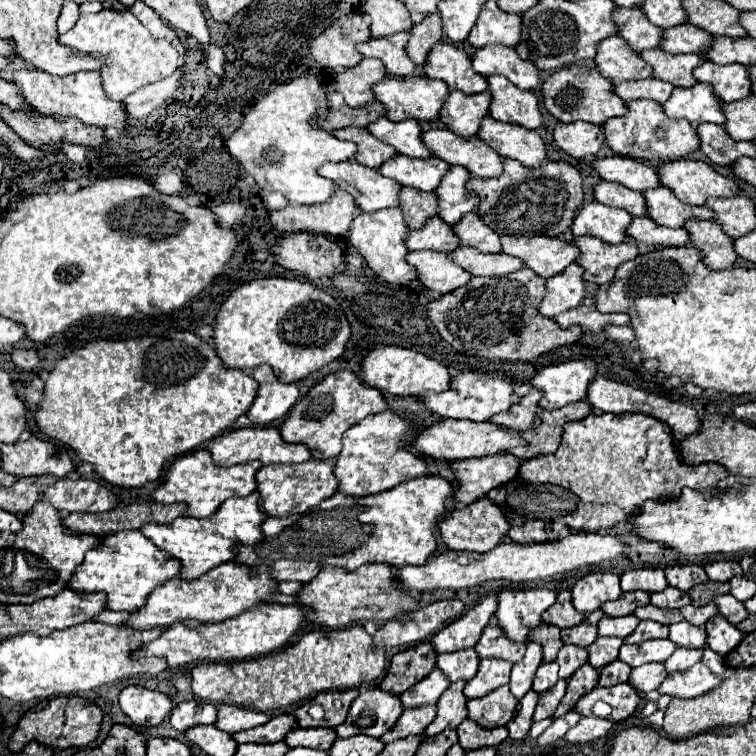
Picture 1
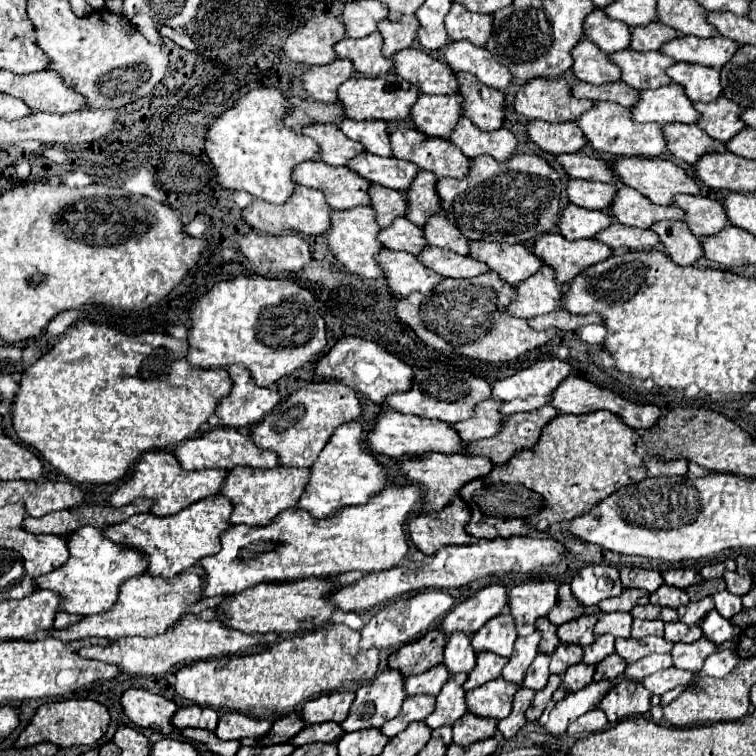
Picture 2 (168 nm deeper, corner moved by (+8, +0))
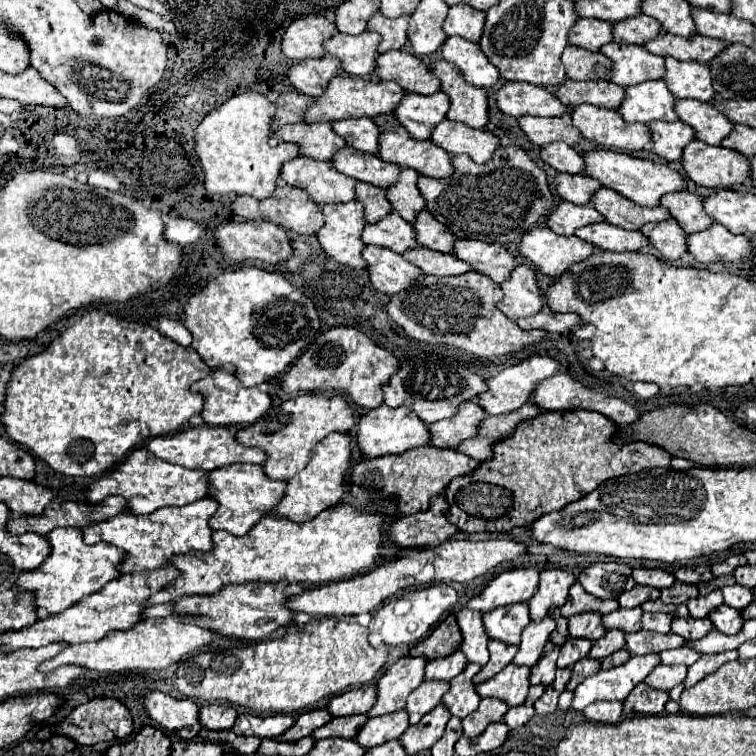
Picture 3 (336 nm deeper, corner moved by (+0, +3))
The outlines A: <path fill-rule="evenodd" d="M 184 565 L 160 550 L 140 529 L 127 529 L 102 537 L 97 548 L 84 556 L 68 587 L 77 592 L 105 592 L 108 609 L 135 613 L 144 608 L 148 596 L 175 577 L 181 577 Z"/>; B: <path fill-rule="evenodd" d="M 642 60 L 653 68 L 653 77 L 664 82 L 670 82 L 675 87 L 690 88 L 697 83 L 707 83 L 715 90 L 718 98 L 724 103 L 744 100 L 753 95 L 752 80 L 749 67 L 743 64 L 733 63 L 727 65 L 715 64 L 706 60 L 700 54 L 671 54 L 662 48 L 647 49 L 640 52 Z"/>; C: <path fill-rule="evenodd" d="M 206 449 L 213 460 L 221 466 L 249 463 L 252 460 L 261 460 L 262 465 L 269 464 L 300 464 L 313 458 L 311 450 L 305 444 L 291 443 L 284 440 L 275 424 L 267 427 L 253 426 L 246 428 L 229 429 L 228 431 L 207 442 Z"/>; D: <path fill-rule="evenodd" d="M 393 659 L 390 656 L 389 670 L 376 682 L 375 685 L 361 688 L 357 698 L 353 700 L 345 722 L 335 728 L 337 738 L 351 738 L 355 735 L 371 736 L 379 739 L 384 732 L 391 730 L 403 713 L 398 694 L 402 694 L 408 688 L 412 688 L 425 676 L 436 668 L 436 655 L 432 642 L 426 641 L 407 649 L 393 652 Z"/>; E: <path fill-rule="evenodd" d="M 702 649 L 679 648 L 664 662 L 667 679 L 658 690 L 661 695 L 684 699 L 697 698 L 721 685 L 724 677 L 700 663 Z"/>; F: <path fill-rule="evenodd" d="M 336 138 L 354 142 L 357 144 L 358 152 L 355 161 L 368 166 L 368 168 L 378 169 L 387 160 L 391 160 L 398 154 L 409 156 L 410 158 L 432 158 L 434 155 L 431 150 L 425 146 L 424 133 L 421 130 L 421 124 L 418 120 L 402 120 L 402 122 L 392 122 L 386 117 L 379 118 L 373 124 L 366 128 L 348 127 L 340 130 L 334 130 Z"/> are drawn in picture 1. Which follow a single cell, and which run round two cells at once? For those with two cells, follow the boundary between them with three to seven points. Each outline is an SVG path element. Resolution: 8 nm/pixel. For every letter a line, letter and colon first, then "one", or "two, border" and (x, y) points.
A: one
B: two, border (705, 58), (692, 71), (692, 75), (698, 82)
C: one
D: two, border (374, 685), (386, 691), (397, 696)
E: two, border (699, 663), (697, 662), (682, 671), (668, 675)
F: two, border (365, 129), (382, 142), (391, 146), (398, 153)

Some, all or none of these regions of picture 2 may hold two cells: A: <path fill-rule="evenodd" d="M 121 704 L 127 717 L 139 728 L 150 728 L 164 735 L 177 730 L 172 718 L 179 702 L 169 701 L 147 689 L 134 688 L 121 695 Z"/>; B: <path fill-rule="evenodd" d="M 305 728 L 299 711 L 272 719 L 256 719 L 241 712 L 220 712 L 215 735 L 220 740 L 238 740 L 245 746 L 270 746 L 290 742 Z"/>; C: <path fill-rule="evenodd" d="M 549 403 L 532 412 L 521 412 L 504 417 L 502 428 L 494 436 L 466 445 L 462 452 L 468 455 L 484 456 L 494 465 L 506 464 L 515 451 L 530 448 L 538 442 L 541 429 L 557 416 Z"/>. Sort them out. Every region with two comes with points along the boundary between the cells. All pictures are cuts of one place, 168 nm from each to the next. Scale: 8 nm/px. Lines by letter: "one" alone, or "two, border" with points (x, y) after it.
A: one
B: two, border (273, 720), (268, 732), (261, 737), (247, 736), (239, 740)
C: one

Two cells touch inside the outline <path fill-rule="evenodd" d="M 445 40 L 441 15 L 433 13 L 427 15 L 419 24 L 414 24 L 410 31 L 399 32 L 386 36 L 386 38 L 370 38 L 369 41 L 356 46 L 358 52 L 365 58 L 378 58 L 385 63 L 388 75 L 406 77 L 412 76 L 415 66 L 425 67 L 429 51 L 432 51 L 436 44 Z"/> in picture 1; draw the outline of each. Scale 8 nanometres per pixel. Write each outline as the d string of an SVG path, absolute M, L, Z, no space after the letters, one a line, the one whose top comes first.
M439 13L427 15L421 23L410 28L410 33L407 48L409 58L417 66L425 67L429 51L445 40L441 15Z
M404 31L386 38L370 38L356 48L365 58L382 60L389 76L412 76L416 64L411 61L407 53L410 36L410 31Z

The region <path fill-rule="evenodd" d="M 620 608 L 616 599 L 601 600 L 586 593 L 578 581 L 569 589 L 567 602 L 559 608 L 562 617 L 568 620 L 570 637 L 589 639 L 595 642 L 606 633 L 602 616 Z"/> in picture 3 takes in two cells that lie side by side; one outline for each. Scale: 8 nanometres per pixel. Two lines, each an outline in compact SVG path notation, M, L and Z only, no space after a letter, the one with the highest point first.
M576 581L569 589L567 602L558 611L562 617L566 617L569 620L569 618L579 615L579 613L598 612L603 616L618 608L620 608L620 605L616 599L601 600L598 597L594 597L586 593L582 585Z
M585 612L574 615L568 620L568 630L570 637L589 639L595 642L601 639L606 633L602 624L602 615L598 612Z

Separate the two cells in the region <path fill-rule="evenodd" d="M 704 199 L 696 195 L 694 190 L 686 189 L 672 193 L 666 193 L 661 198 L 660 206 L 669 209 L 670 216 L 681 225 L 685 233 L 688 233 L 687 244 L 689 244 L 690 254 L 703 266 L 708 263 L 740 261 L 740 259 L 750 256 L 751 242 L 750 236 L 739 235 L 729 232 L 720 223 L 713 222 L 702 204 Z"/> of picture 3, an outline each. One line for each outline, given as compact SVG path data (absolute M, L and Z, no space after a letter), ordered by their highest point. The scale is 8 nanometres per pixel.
M686 189L666 193L661 198L660 206L669 209L671 218L681 225L685 233L691 235L709 229L713 224L713 219L705 212L703 200L694 190Z
M713 222L709 229L687 236L690 254L703 266L708 263L740 261L750 256L750 236L729 232L720 223Z

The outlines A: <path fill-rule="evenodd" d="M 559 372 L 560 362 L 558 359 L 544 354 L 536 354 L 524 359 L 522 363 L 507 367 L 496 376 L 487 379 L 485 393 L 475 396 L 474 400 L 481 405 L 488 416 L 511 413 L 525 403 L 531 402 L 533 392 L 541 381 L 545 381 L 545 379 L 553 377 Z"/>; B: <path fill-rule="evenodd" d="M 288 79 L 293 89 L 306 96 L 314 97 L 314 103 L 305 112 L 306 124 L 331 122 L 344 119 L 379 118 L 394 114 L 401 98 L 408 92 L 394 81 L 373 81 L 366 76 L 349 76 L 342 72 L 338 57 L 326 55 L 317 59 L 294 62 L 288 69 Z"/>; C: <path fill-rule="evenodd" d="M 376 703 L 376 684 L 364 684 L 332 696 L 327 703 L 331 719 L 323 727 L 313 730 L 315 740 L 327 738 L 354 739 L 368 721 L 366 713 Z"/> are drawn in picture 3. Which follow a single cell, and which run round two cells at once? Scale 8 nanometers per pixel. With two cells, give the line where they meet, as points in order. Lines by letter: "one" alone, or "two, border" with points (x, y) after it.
A: one
B: two, border (342, 73), (337, 74), (325, 89), (314, 98)
C: two, border (365, 714), (357, 713), (331, 718)

